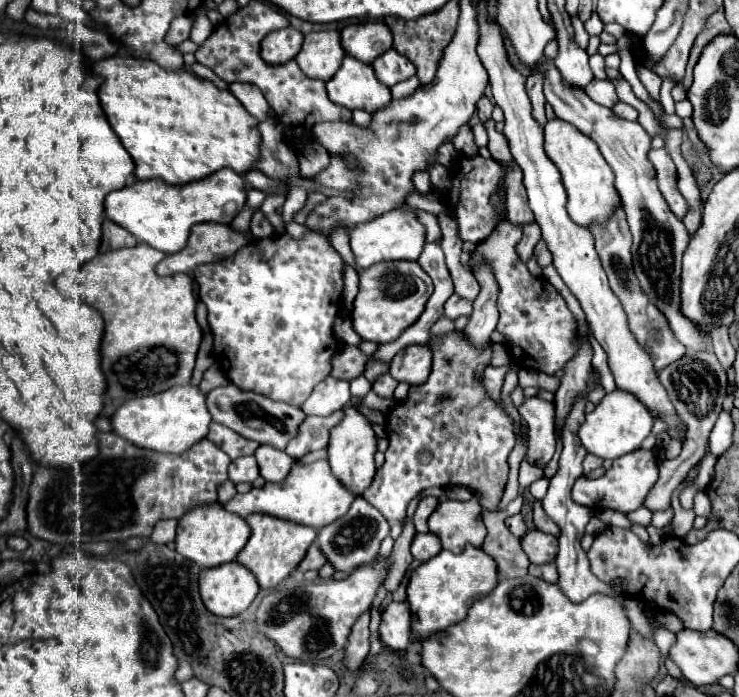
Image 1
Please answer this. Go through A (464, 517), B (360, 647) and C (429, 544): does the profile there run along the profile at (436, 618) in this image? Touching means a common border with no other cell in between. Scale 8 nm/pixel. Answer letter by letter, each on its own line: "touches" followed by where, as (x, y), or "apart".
A: touches (463, 549)
B: apart
C: touches (433, 556)

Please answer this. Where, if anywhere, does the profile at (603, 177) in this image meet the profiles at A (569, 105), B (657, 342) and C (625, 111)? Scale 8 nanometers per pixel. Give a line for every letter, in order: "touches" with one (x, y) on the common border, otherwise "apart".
A: touches (599, 151)
B: touches (609, 219)
C: apart

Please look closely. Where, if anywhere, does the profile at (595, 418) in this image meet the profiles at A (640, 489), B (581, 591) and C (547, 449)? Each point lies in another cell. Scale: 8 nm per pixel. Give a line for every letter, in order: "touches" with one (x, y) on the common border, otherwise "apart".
A: touches (627, 453)
B: touches (579, 438)
C: apart

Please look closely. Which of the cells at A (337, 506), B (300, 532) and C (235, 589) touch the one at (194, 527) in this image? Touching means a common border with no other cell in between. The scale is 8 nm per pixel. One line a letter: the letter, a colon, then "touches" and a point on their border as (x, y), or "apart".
A: touches (233, 512)
B: touches (247, 540)
C: touches (218, 565)

